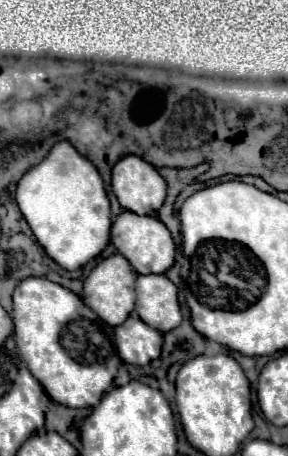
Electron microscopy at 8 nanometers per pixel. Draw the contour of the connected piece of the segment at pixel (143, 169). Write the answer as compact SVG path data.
M126 155L112 167L112 191L122 209L136 215L156 215L166 199L166 181L144 159Z

